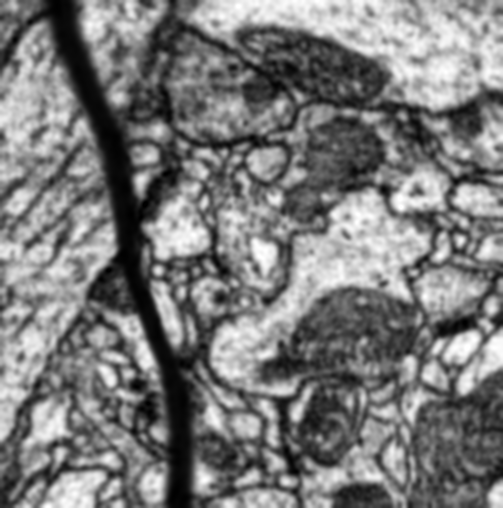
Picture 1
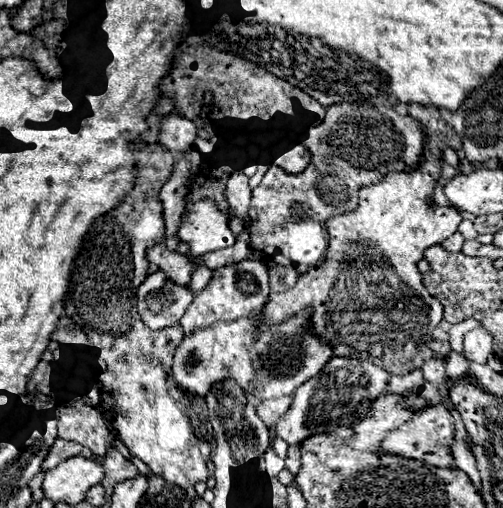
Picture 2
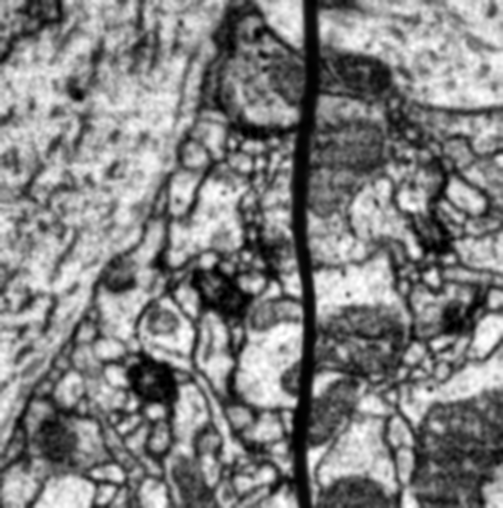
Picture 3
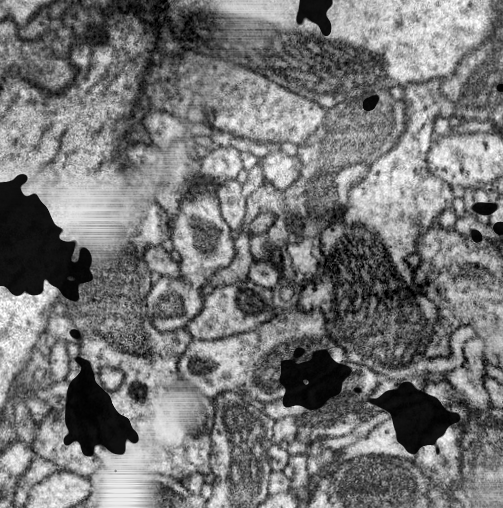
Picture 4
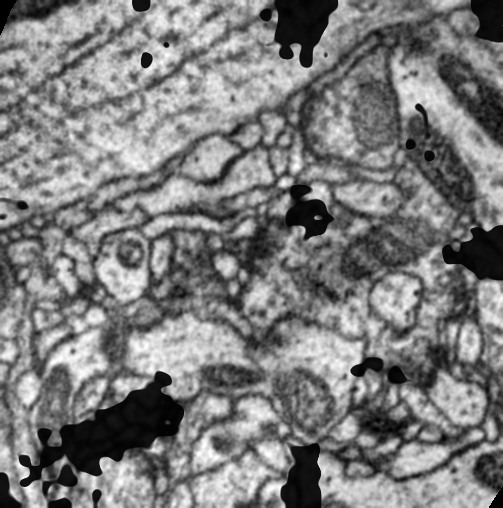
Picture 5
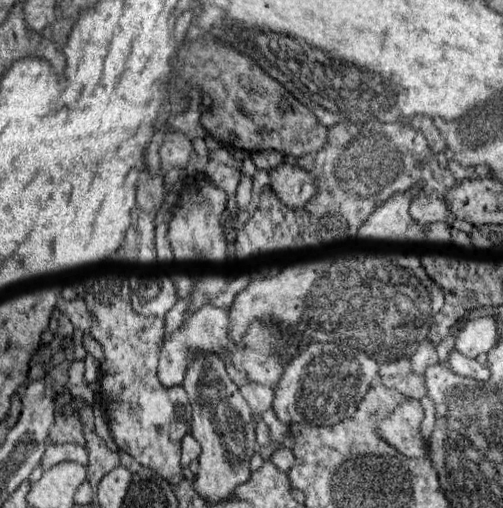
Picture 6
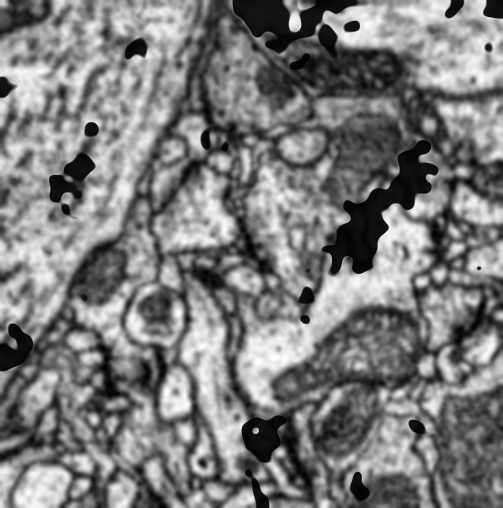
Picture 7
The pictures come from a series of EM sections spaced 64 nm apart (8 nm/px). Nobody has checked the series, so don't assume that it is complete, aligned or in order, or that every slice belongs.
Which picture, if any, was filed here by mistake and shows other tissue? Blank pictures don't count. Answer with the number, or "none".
none

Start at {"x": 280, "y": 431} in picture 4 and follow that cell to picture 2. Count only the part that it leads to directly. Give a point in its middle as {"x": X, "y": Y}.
{"x": 344, "y": 388}

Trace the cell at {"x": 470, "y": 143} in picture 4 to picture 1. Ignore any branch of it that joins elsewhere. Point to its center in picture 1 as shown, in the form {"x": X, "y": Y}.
{"x": 481, "y": 202}

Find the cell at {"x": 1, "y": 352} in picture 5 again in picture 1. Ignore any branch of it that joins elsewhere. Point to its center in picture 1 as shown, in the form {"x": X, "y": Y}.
{"x": 105, "y": 458}

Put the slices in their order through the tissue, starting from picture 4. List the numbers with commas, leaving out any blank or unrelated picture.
4, 2, 6, 1, 7, 3, 5

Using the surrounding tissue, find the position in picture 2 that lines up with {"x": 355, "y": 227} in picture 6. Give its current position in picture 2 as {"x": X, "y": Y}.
{"x": 359, "y": 194}

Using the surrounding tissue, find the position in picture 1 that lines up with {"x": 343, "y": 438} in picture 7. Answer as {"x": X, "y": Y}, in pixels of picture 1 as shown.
{"x": 326, "y": 439}

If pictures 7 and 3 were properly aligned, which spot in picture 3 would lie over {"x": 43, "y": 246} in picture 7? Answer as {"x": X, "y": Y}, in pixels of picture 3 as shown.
{"x": 61, "y": 247}

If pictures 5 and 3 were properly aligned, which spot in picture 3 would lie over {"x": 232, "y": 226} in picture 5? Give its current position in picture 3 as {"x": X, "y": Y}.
{"x": 238, "y": 243}

